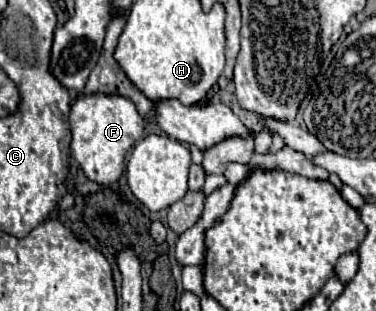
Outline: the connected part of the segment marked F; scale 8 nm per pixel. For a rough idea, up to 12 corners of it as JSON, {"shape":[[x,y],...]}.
{"shape":[[92,94],[70,108],[72,158],[110,186],[142,138],[132,100]]}

